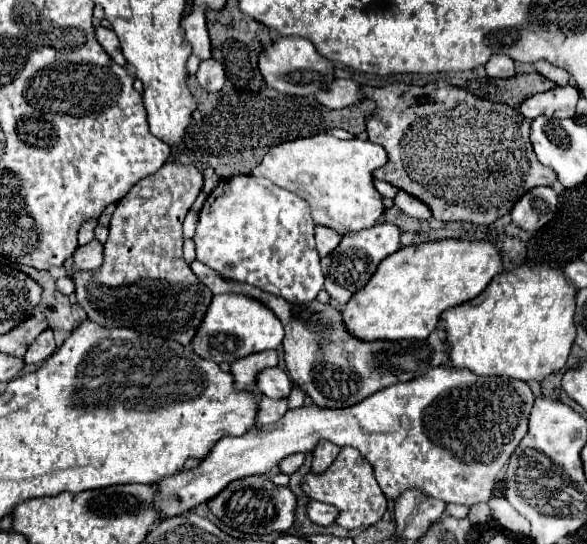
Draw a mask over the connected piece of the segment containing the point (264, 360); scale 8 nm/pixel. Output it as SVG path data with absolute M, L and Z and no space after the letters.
M261 351L247 355L235 363L231 363L231 375L235 379L235 389L237 391L253 391L255 389L255 379L257 375L267 369L277 365L277 353L275 351Z

